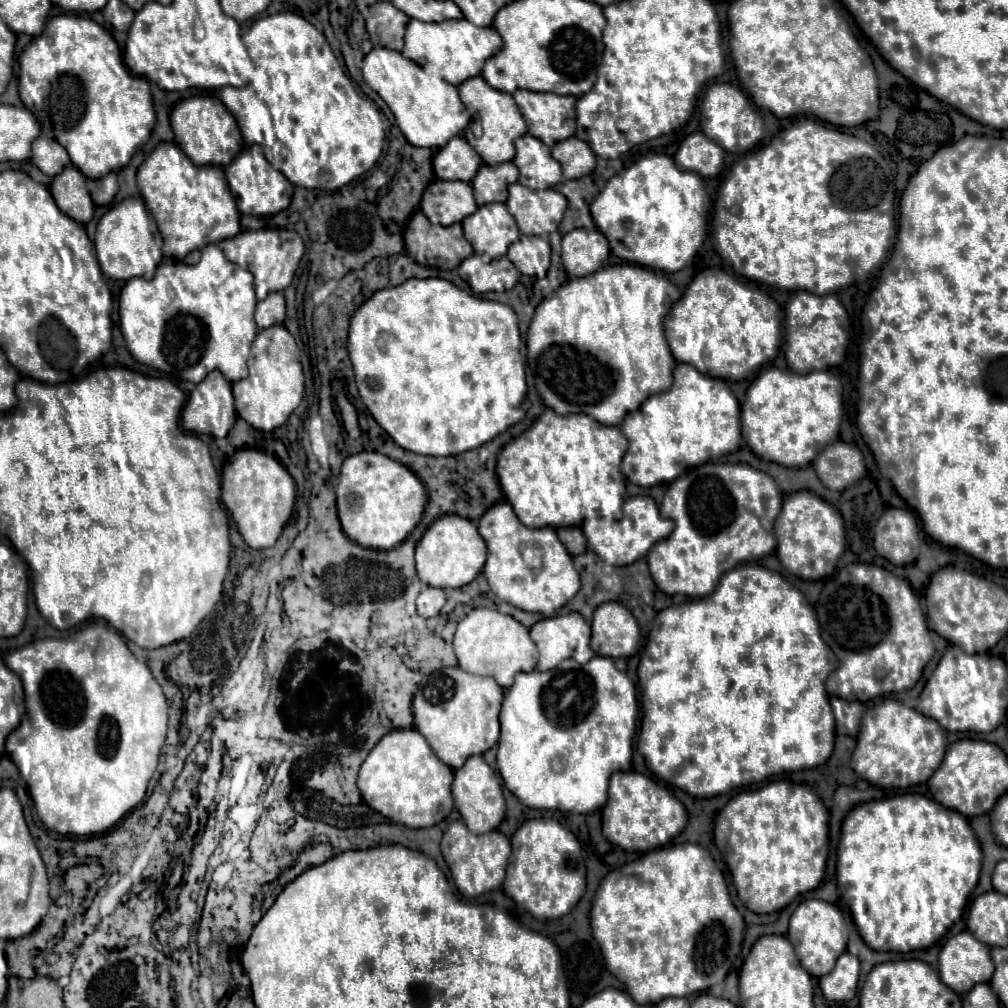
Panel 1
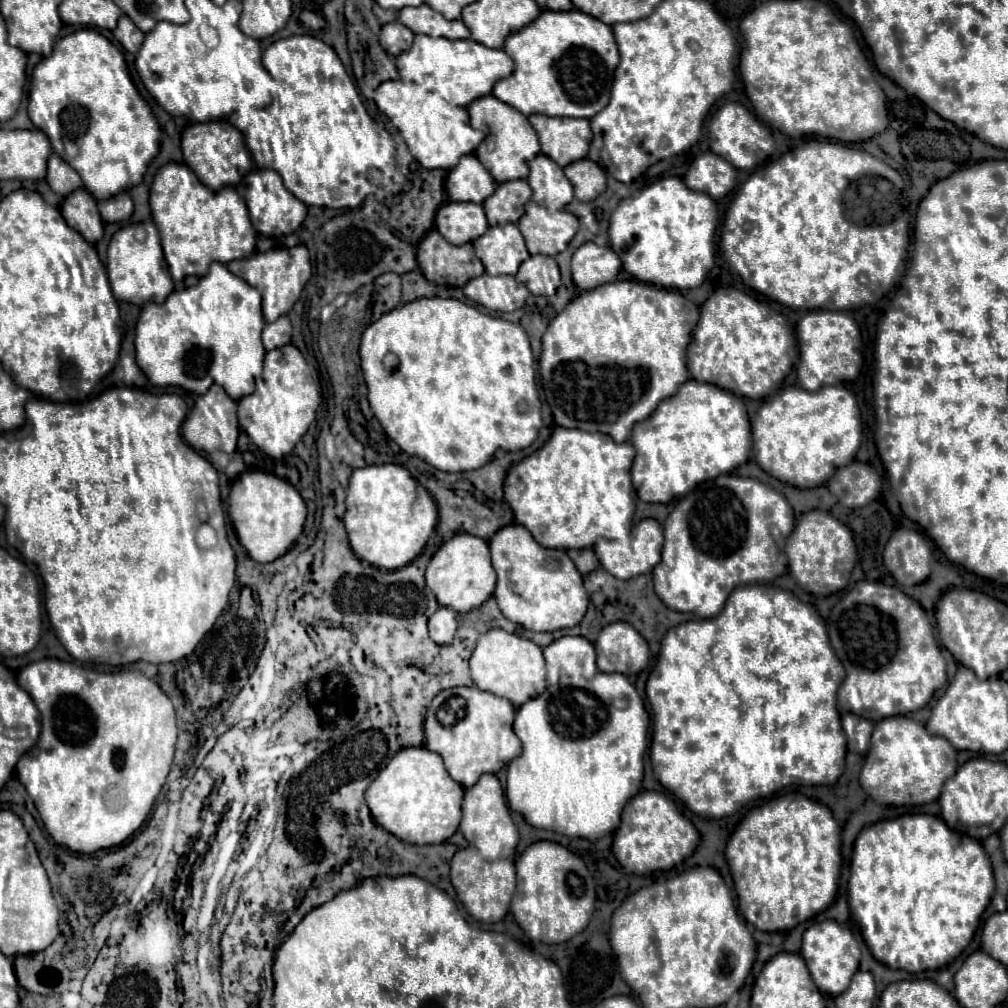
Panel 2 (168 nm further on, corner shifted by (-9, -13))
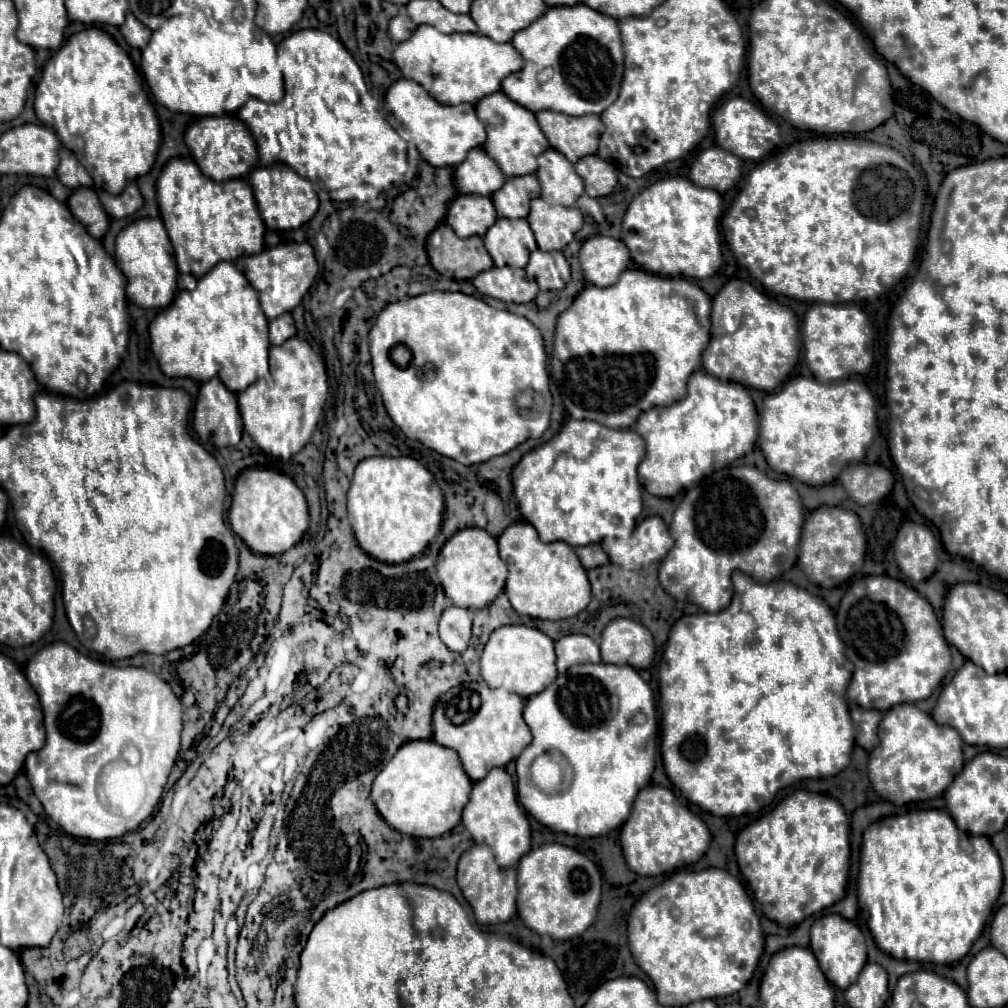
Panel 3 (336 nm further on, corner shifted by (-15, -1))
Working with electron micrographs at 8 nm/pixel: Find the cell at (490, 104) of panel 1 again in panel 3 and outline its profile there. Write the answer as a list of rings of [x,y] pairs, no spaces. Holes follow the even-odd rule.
[[[497,91],[497,93],[483,97],[475,105],[475,109],[477,109],[477,117],[485,123],[485,129],[487,129],[485,153],[499,165],[499,169],[507,177],[535,173],[539,153],[549,149],[547,139],[543,137],[543,131],[539,129],[535,115],[529,109],[521,107],[519,103],[511,101],[503,91]]]

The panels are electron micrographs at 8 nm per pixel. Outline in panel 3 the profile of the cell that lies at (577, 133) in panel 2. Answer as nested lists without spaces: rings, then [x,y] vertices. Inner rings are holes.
[[[539,111],[537,121],[549,145],[571,163],[597,153],[597,141],[605,129],[599,115],[571,117],[555,111]]]

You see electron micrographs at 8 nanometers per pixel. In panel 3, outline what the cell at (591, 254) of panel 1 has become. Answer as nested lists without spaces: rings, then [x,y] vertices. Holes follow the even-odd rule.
[[[595,235],[583,243],[579,251],[579,261],[587,283],[607,287],[613,285],[619,279],[619,273],[629,267],[631,257],[623,241],[605,235]]]

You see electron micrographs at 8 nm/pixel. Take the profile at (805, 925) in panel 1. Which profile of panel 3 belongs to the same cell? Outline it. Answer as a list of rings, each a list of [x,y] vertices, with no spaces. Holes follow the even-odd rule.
[[[825,915],[817,919],[811,927],[811,951],[815,953],[821,971],[825,973],[827,981],[839,989],[847,989],[847,985],[853,985],[867,963],[867,947],[865,937],[859,931],[859,927],[841,915]]]

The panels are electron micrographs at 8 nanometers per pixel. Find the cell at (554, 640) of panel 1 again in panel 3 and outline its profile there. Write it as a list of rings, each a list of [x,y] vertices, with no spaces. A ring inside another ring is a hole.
[[[567,635],[555,643],[557,653],[557,669],[565,673],[573,665],[583,663],[599,663],[599,645],[587,635]]]

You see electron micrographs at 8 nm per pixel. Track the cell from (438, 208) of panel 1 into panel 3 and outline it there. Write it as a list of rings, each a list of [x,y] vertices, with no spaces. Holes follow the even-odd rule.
[[[459,195],[447,211],[447,225],[459,237],[485,235],[485,231],[495,221],[497,221],[497,213],[489,197]]]

